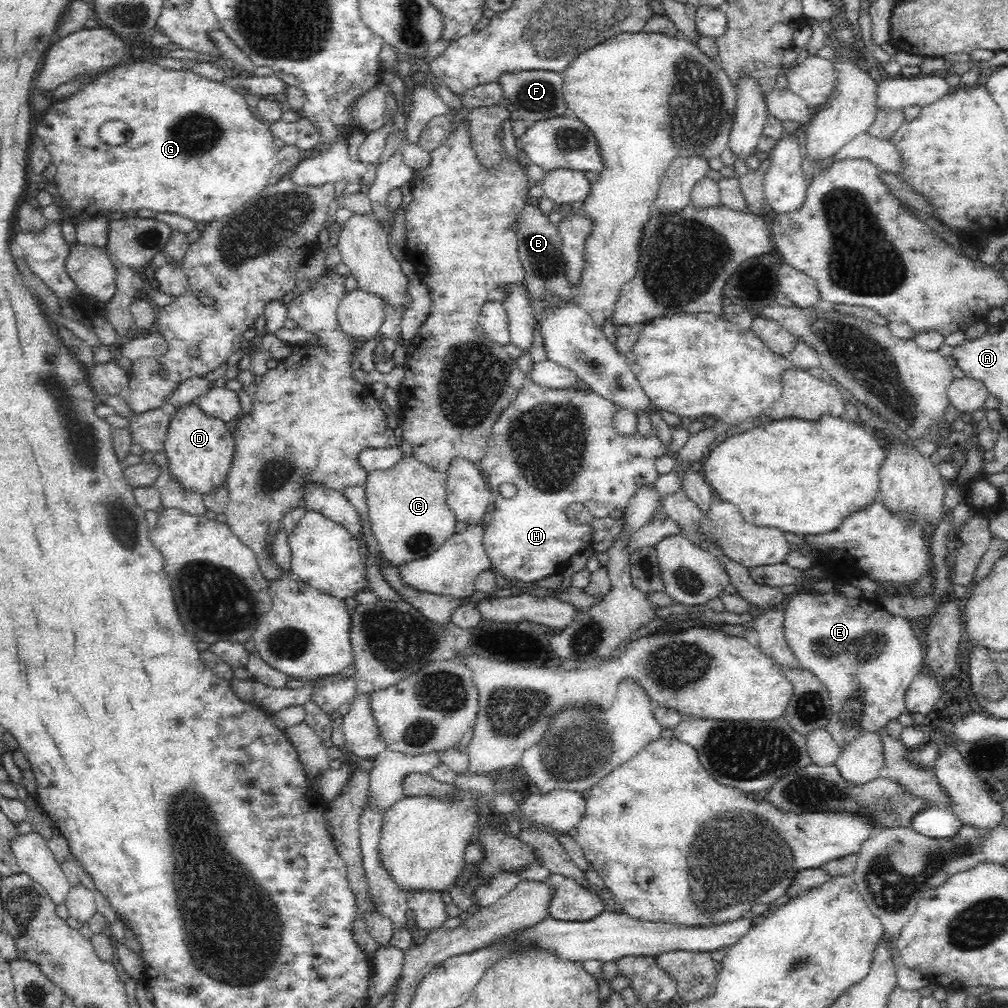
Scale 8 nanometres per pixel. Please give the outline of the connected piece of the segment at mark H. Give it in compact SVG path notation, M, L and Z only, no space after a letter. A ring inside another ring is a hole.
M526 378L523 382L523 387L519 390L515 399L501 412L498 420L494 423L491 430L489 440L489 449L486 456L480 461L479 467L486 471L489 491L491 492L492 502L494 502L494 512L490 514L492 519L487 522L484 527L483 545L487 556L492 562L494 572L497 572L501 577L514 576L515 581L523 583L534 583L536 581L556 574L560 568L565 568L573 555L585 551L590 545L591 536L593 535L592 525L589 523L573 524L568 517L568 506L571 504L582 504L594 518L606 518L610 516L610 512L618 509L622 514L625 513L625 508L630 502L630 499L636 494L639 487L650 487L654 484L660 473L656 469L656 461L665 454L665 446L660 442L660 439L655 435L651 418L644 411L634 412L636 415L636 430L632 434L618 434L613 425L613 418L616 414L617 406L602 398L602 395L596 394L592 390L580 391L574 386L563 389L550 389L545 386L538 386L537 383ZM504 482L510 482L517 488L516 495L510 499L506 499L498 492L498 487Z

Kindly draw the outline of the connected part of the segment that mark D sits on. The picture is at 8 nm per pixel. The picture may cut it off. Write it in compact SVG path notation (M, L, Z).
M192 401L178 407L171 418L163 450L172 479L176 479L188 494L198 494L202 498L227 482L235 455L232 427L221 419L206 415L196 401Z

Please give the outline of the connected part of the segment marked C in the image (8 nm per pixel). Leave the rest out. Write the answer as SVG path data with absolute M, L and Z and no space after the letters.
M413 455L403 456L388 470L380 469L367 474L364 487L368 520L382 556L387 561L395 566L402 566L403 563L414 562L415 559L427 558L455 533L456 515L446 505L445 499L447 480L447 473L430 468Z

